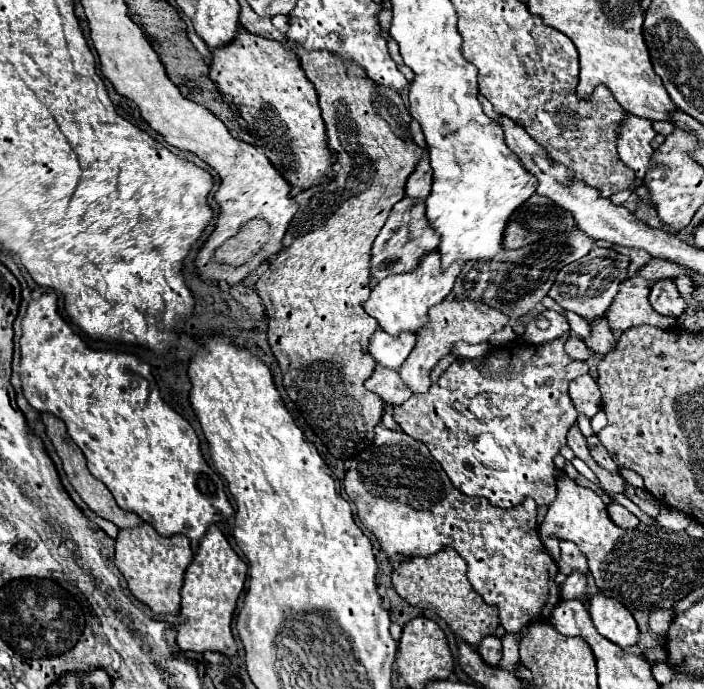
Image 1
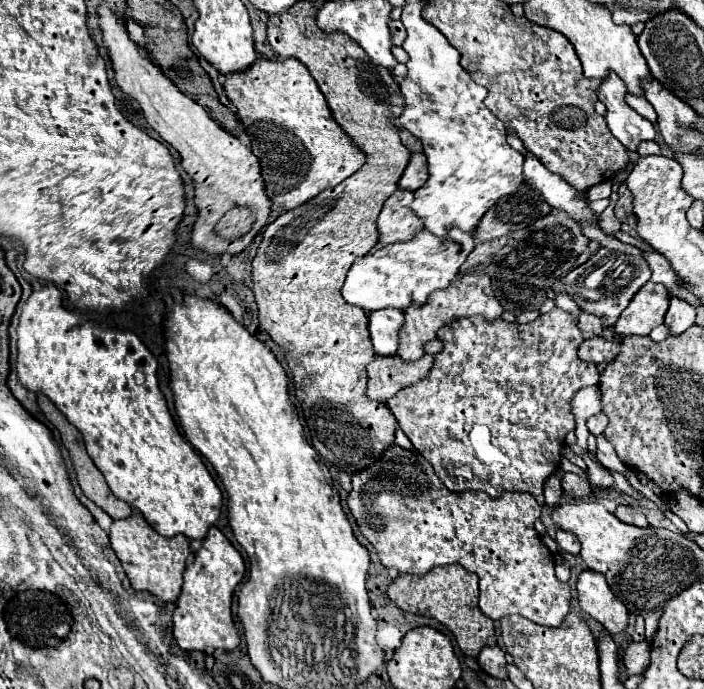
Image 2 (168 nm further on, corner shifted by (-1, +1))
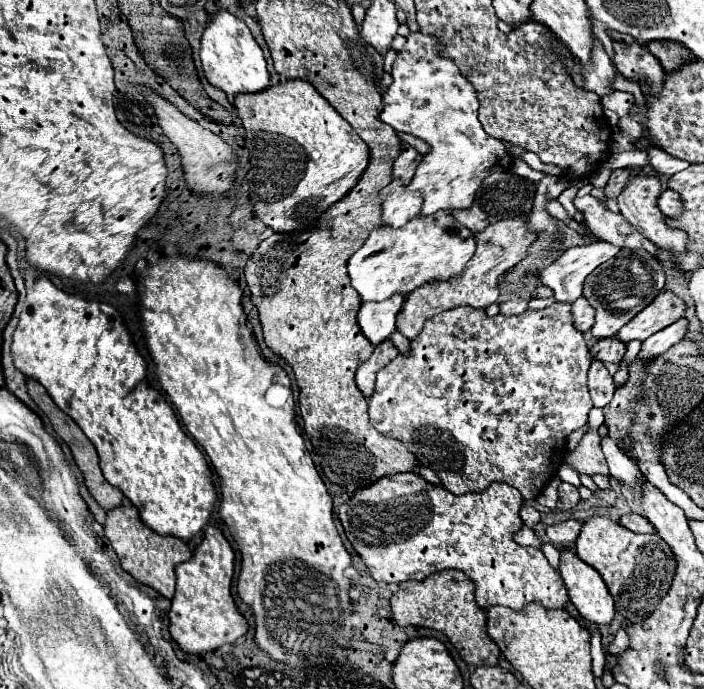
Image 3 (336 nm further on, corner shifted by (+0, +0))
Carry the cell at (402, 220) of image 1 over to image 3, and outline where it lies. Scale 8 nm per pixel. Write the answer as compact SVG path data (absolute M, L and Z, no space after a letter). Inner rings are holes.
M393 179L383 191L383 223L393 227L403 227L407 221L411 221L423 205L421 193L409 191L401 181Z

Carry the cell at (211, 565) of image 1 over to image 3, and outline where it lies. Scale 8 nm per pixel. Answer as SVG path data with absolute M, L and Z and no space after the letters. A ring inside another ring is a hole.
M209 525L203 541L195 549L193 557L177 565L177 589L169 611L169 633L185 653L215 651L225 643L235 643L249 629L247 619L237 609L231 597L235 553L221 529Z

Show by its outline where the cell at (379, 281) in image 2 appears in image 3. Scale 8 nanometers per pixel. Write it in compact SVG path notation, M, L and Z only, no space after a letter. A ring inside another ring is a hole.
M433 213L429 217L425 215L417 215L413 217L413 221L409 221L403 227L393 229L391 225L381 225L379 229L373 229L373 233L369 233L365 245L347 261L347 271L351 277L351 285L357 289L357 293L361 295L363 301L383 301L389 299L395 293L401 295L409 295L413 289L437 279L451 279L457 273L463 271L465 263L473 257L475 253L475 237L469 229L465 229L465 225L459 225L459 221L449 215L449 213Z

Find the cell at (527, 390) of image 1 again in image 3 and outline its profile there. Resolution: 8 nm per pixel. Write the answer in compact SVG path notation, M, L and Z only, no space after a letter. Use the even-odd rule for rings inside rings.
M557 301L543 311L527 309L525 313L513 315L513 317L505 317L501 313L495 315L495 317L489 317L485 313L485 309L457 307L453 311L445 311L437 317L431 317L423 325L421 333L413 341L409 341L409 349L411 349L409 355L399 355L389 365L385 365L383 369L377 371L377 385L375 385L373 395L369 397L371 425L383 435L387 435L391 439L397 439L397 441L403 441L405 447L419 459L421 465L433 469L441 477L443 487L447 491L451 491L453 495L483 491L483 489L489 487L489 483L501 481L501 483L513 485L517 491L521 491L525 501L535 499L543 491L547 481L555 475L559 465L563 463L563 459L567 455L569 433L587 423L587 413L593 407L589 391L587 391L587 369L591 365L591 355L589 355L589 349L585 345L583 333L573 327L571 303L559 303Z

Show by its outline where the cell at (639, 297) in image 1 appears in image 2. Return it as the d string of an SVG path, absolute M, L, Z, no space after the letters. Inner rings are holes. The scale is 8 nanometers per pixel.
M648 282L634 294L628 308L620 314L614 324L614 332L620 336L650 334L656 326L664 322L664 314L668 310L668 290L662 284Z

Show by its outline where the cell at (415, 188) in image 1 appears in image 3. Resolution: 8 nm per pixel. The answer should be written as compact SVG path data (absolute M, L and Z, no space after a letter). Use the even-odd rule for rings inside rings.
M401 143L401 153L397 155L395 163L393 163L393 177L401 179L405 185L411 183L417 165L421 163L421 155L407 143Z

